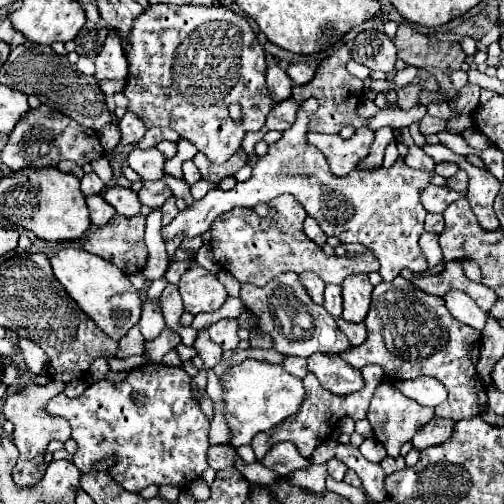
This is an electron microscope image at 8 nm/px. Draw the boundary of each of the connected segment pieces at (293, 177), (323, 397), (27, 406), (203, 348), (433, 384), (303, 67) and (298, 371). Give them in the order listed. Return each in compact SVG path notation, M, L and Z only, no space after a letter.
M306 100L298 110L294 126L282 132L282 138L272 144L266 156L258 158L258 162L252 166L250 180L236 184L228 192L212 188L204 198L194 200L190 206L186 206L186 210L180 210L172 224L162 228L162 240L166 242L180 234L186 238L202 236L214 218L236 206L254 208L262 202L268 204L280 194L292 194L304 206L308 216L320 224L326 236L336 236L340 242L354 242L370 248L380 260L380 276L384 282L392 282L402 268L426 272L428 262L418 246L426 216L426 210L420 204L420 192L430 184L430 176L434 172L414 170L406 166L402 158L398 158L392 168L352 170L346 176L334 176L320 150L304 142L304 134L308 134L308 116L314 114L314 110L316 100Z
M370 364L370 366L364 366L364 368L362 368L362 376L364 376L366 386L364 386L360 392L350 394L348 398L340 398L340 396L336 396L336 394L324 392L322 386L320 386L320 382L318 382L318 378L316 378L314 374L308 374L308 376L304 378L306 398L304 398L300 410L298 410L294 416L290 416L290 418L286 418L284 422L280 422L278 426L274 426L272 430L266 430L266 432L256 434L256 438L252 440L252 450L256 458L264 458L264 454L266 454L274 444L278 444L278 442L292 442L304 458L310 458L312 452L320 446L320 442L330 438L330 434L336 430L336 424L338 424L340 418L350 416L350 418L354 418L354 420L364 420L364 418L366 418L368 404L370 404L370 398L372 398L372 392L374 392L374 388L380 384L380 378L384 376L384 372L382 372L380 366Z
M50 382L46 386L26 386L20 394L10 394L6 396L4 400L4 406L2 406L2 414L14 424L14 432L12 432L12 442L16 444L20 456L18 456L18 462L16 466L12 468L12 478L16 482L18 488L30 488L34 486L36 482L42 480L44 476L44 468L46 468L46 462L44 462L44 452L46 452L46 446L52 442L52 440L62 440L66 442L70 438L70 426L68 426L68 420L60 418L60 416L50 416L46 412L46 404L52 396L56 396L58 392L64 392L64 384L62 382Z
M202 328L198 334L200 334L200 336L198 336L198 340L194 342L194 348L198 350L198 356L204 360L204 364L206 364L208 368L212 368L212 366L216 366L216 364L220 362L224 350L222 350L220 346L216 346L216 344L208 338L208 328Z
M420 376L414 380L396 380L394 386L408 398L420 402L420 404L440 404L446 398L444 386L436 382L436 378L430 376Z
M300 62L300 64L292 64L288 68L288 76L296 86L304 86L308 84L316 74L316 64L308 64L308 62Z
M286 358L284 362L284 370L296 378L304 378L306 374L306 360L304 358Z

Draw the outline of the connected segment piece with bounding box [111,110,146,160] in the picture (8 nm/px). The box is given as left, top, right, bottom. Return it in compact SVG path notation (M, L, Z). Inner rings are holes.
M129 110L122 117L119 128L122 136L119 144L112 150L111 155L114 160L118 158L123 147L137 144L146 131L143 121Z

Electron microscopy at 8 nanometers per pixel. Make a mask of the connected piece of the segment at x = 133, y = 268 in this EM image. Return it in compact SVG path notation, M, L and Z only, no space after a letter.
M116 214L100 230L88 232L82 238L82 248L90 254L96 254L96 256L116 264L124 274L136 274L136 272L144 270L146 260L148 260L148 250L144 244L144 228L146 228L146 218L142 214L132 216L132 218L120 218L120 214Z

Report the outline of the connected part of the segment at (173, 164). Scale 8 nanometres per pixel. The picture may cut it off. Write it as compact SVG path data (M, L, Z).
M174 156L172 160L166 162L166 176L172 176L172 178L178 178L178 180L184 180L184 174L182 174L182 158L180 156Z

